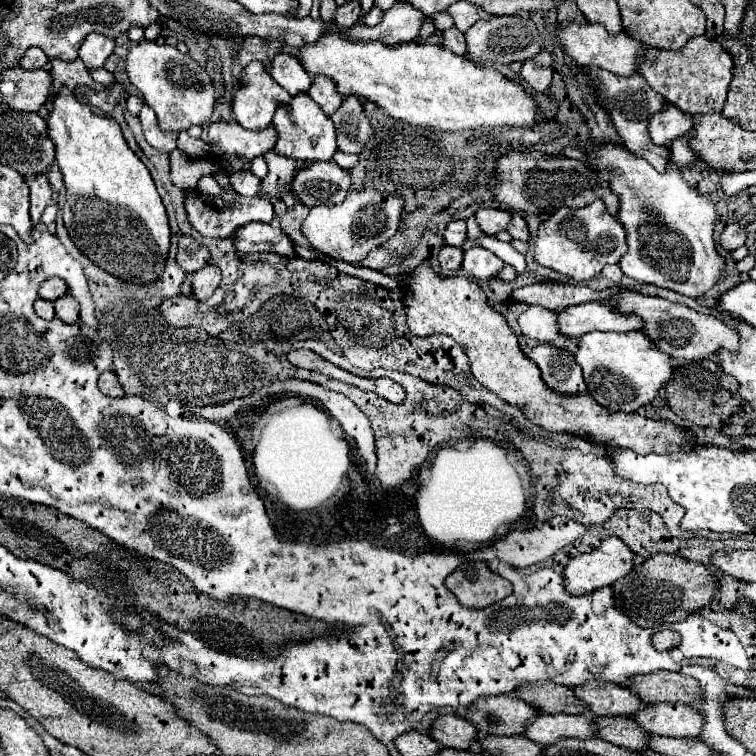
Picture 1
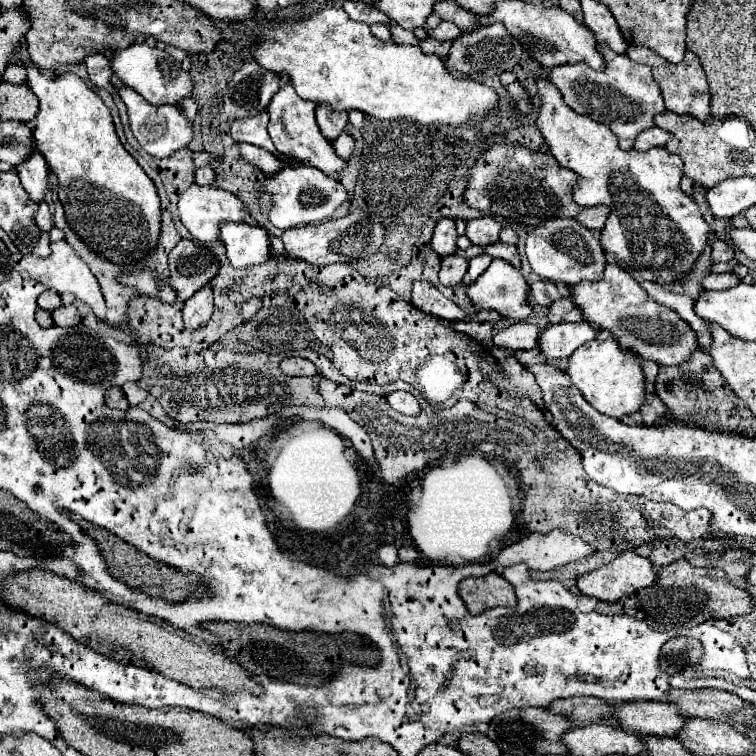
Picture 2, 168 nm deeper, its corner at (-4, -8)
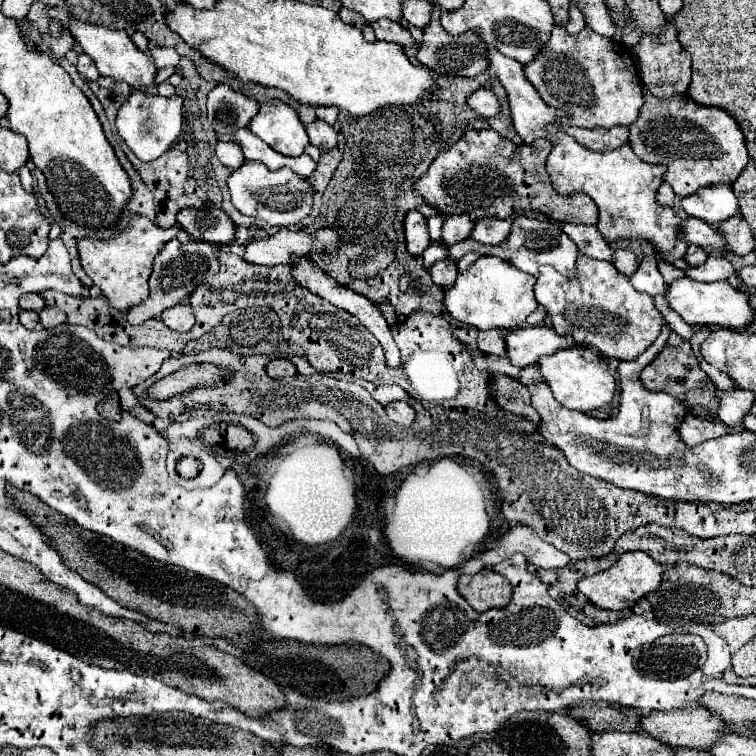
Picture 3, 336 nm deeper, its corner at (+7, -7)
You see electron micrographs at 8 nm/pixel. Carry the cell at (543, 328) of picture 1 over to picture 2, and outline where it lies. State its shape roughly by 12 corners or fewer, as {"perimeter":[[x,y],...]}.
{"perimeter":[[514,322],[494,336],[504,350],[534,350],[542,328]]}

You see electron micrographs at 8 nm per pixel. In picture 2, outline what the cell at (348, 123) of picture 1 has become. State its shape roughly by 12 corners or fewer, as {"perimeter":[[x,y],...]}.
{"perimeter":[[348,130],[334,140],[332,148],[348,160],[354,152],[354,138]]}

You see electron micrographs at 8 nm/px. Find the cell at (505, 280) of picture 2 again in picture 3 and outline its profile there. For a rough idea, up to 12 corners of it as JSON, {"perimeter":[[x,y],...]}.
{"perimeter":[[483,255],[445,291],[453,319],[515,329],[537,309],[533,275]]}

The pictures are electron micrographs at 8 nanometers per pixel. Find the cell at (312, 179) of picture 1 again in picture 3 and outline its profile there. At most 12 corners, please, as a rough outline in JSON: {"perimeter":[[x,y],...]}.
{"perimeter":[[245,161],[227,177],[233,205],[269,225],[311,213],[311,185]]}

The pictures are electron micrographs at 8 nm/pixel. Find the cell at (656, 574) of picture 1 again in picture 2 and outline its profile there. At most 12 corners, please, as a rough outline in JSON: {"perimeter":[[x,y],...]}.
{"perimeter":[[676,560],[636,598],[654,630],[752,610],[722,570]]}

